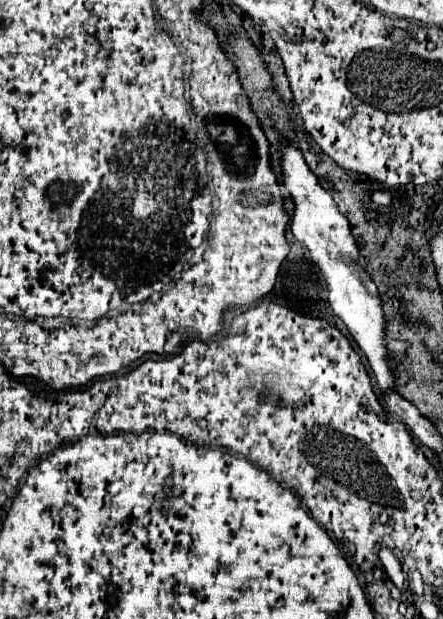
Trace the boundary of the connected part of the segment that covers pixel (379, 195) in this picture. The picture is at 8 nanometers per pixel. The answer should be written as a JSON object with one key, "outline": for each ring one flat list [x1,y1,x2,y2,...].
{"outline":[[375,190,375,192,371,192,371,200,373,200,377,206,387,208,387,206,391,206,391,202,393,202,393,194,391,194,389,190]]}

